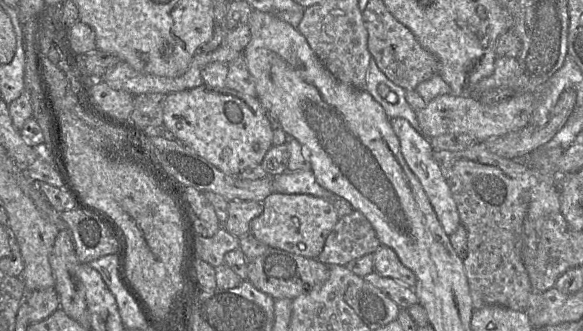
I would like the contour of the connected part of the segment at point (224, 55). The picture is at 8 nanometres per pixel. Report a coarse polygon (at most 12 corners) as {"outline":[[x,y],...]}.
{"outline":[[221,44],[197,52],[175,78],[144,74],[120,61],[103,80],[134,96],[189,90],[204,84],[201,71],[228,64],[242,51]]}

